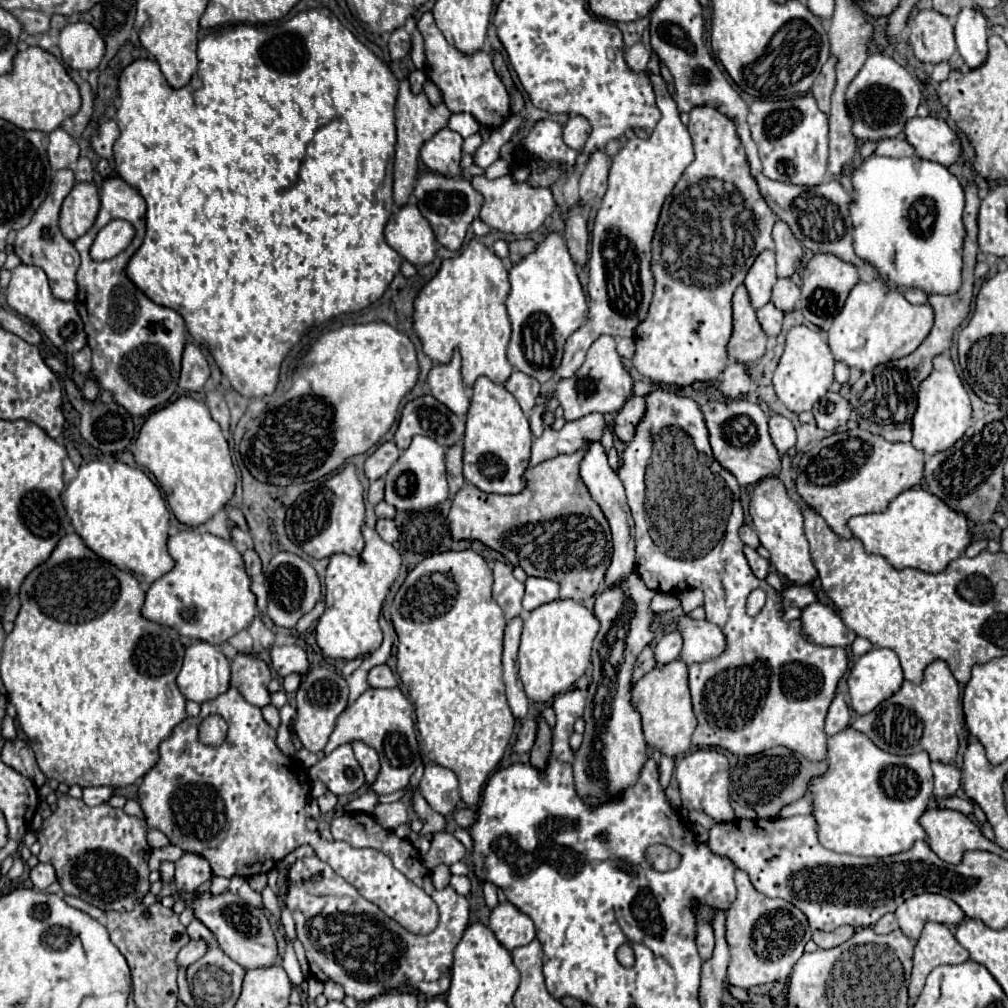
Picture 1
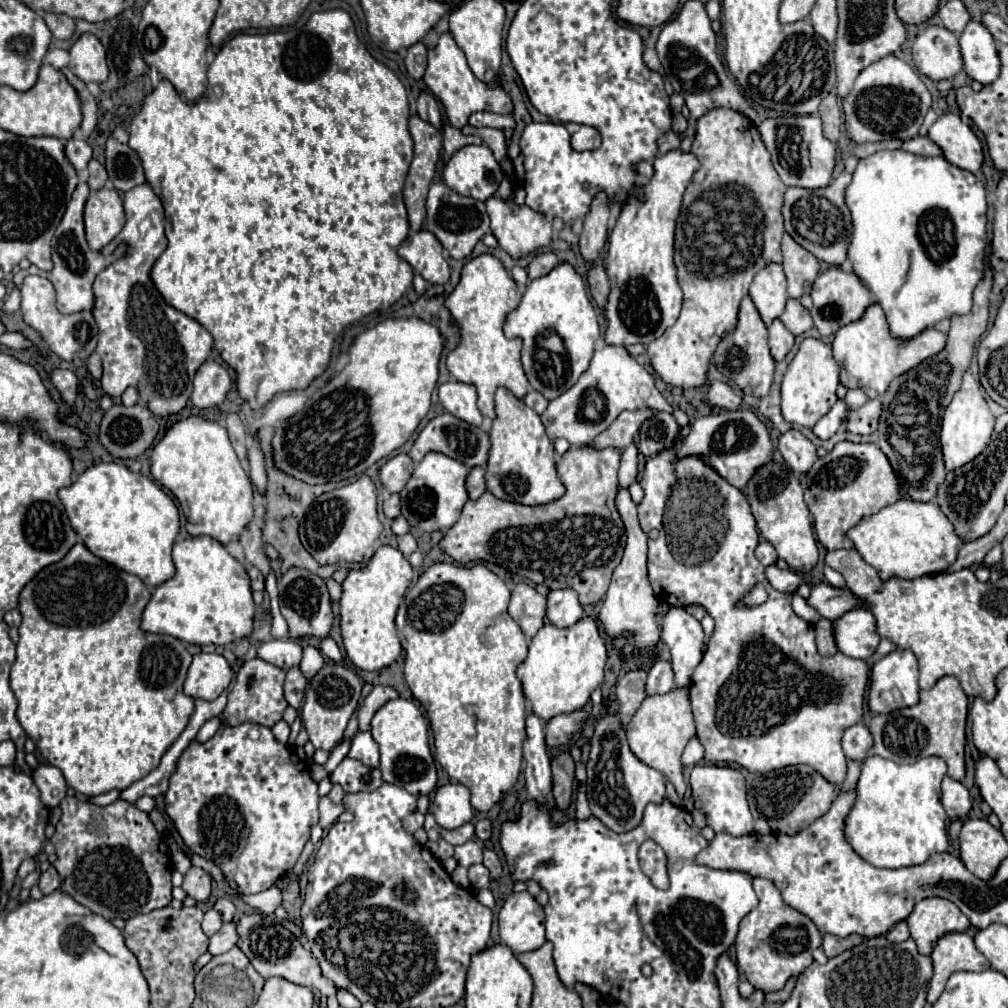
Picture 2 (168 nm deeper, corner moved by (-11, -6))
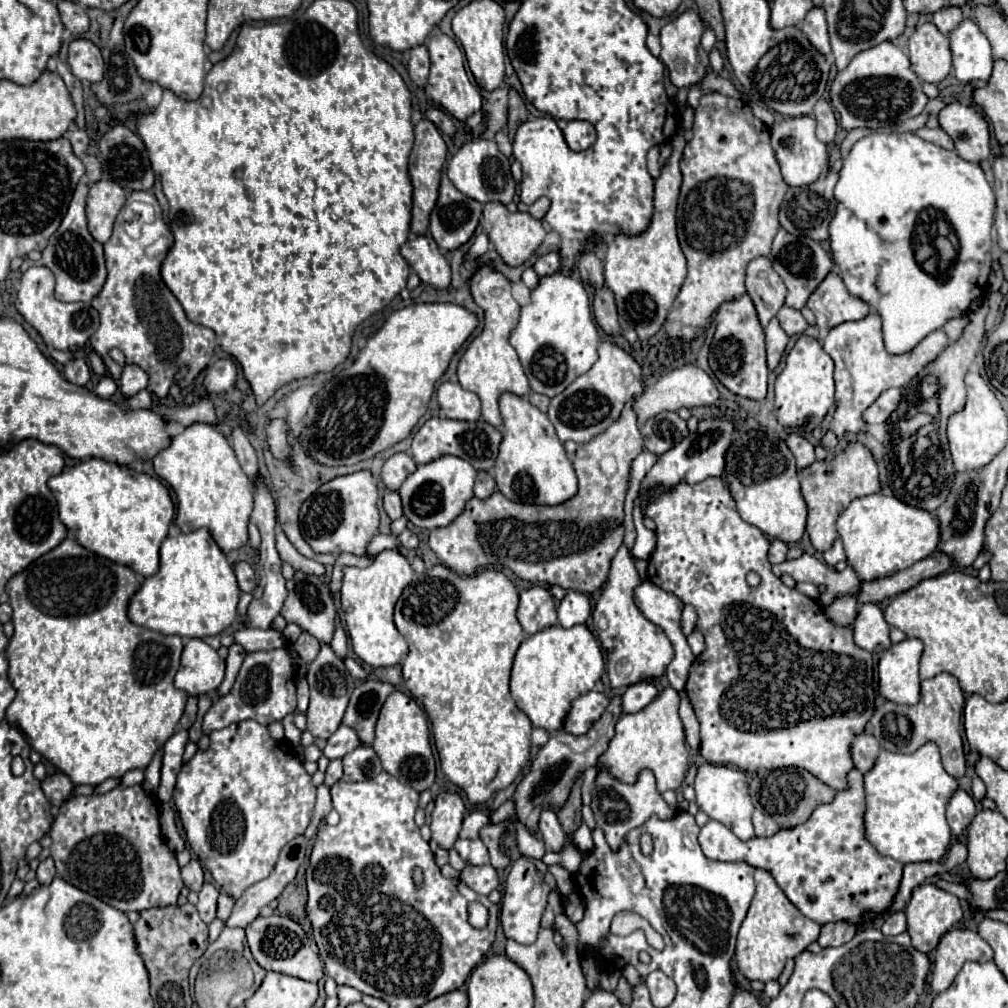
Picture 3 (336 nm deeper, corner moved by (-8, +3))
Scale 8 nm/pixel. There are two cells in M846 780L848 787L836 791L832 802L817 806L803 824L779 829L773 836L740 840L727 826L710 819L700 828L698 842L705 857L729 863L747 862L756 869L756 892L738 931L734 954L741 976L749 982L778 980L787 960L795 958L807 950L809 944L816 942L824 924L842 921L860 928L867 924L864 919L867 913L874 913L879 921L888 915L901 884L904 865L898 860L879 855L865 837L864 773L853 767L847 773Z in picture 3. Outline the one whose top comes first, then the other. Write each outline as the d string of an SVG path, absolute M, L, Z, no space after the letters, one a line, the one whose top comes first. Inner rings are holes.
M853 767L847 773L846 780L848 787L836 791L832 802L817 806L803 824L779 829L773 836L755 836L750 840L740 840L727 826L709 819L709 822L700 828L698 835L703 855L710 860L729 863L747 862L755 869L767 870L789 901L819 926L842 921L856 924L860 928L867 924L864 919L867 913L874 913L877 920L881 921L885 915L888 915L889 908L897 896L904 865L898 860L879 855L865 837L864 773Z
M756 868L754 881L756 892L738 931L734 960L741 976L745 976L749 982L759 980L765 983L778 980L787 960L795 958L819 939L821 926L803 915L789 901L767 870Z

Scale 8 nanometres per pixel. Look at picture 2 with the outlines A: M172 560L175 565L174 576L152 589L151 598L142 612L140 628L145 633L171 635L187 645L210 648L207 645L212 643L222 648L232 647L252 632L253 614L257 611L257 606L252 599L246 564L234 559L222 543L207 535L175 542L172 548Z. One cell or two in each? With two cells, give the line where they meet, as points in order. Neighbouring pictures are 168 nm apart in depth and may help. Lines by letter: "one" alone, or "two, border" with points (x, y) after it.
A: one

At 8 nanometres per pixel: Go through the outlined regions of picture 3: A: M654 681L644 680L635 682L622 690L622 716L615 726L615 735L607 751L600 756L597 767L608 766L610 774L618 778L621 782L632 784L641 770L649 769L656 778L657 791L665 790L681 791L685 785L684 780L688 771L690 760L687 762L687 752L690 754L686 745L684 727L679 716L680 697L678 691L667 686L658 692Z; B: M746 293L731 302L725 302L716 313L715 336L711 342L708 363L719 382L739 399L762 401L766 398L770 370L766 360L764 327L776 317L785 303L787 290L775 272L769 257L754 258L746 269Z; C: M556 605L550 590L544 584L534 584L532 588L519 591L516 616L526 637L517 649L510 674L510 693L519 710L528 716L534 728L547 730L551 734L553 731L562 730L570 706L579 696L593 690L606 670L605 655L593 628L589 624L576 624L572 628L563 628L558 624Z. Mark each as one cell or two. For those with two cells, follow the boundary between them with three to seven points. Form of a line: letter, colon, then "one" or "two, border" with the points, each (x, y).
A: two, border (658, 692), (643, 708), (633, 712), (622, 713)
B: two, border (746, 292), (754, 305), (758, 321), (763, 327)
C: two, border (557, 623), (547, 625), (526, 637)

